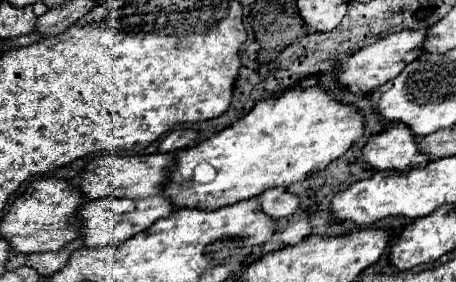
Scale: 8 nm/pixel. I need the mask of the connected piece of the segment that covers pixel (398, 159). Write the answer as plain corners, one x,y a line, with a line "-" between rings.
392,123
382,133
370,137
362,149
366,165
376,171
412,169
430,163
430,157
420,151
416,135
404,123

